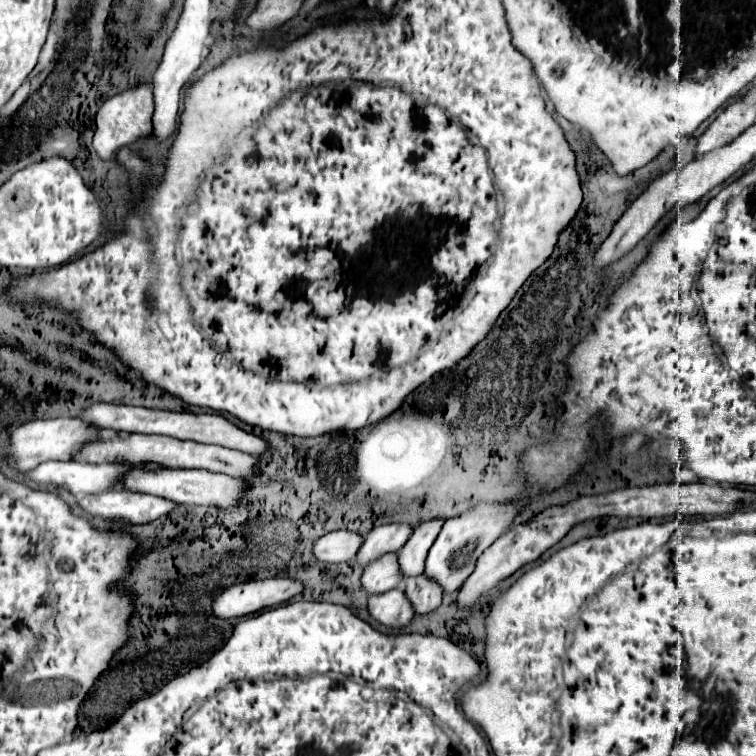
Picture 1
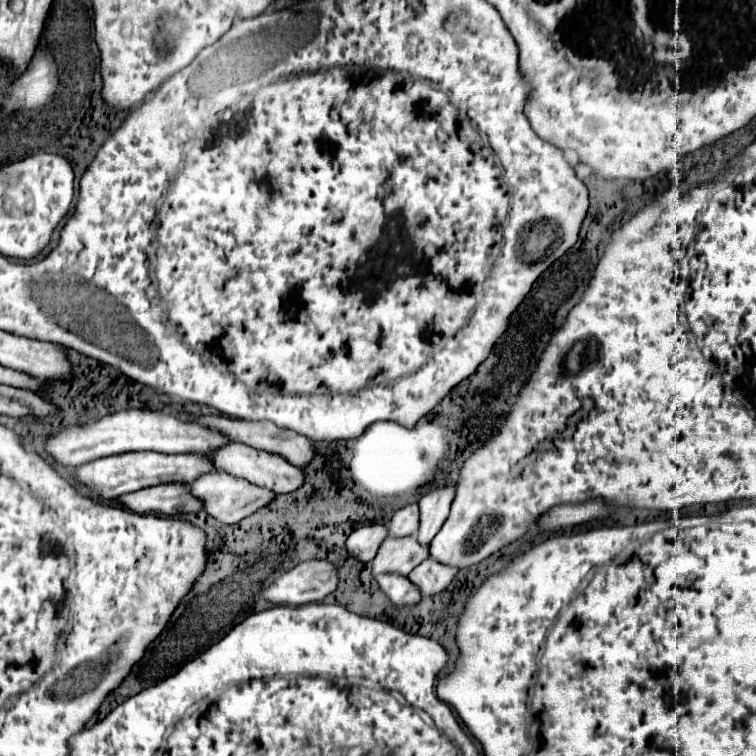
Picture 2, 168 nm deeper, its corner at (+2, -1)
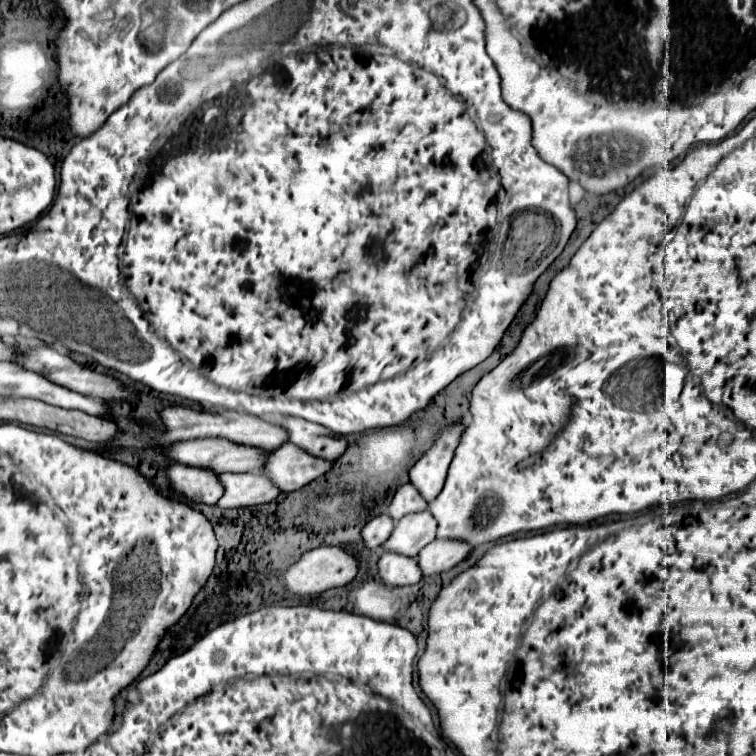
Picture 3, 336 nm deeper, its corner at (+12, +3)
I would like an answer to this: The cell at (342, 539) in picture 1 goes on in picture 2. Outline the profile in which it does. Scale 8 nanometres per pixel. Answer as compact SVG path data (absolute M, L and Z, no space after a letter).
M380 524L364 526L348 534L344 548L356 560L370 562L376 556L376 550L384 538L386 538L386 526L380 526Z

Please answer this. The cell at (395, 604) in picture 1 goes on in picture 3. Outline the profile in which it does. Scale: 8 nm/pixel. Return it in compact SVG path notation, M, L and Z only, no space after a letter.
M382 552L378 560L380 578L388 586L408 586L416 584L422 578L418 558L400 556L398 552Z

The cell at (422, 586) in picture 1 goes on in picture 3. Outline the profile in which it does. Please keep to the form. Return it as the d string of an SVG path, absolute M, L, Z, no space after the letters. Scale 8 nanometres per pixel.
M434 540L418 554L418 564L424 572L424 576L440 574L450 568L454 568L458 562L462 562L470 554L470 546L464 540Z

